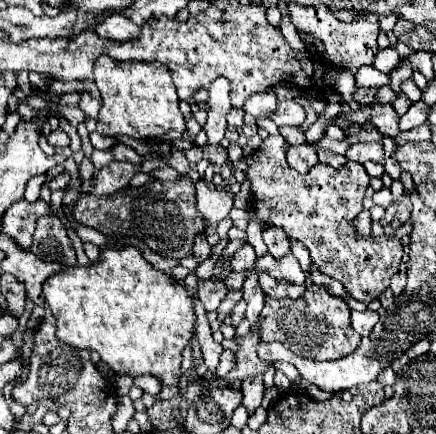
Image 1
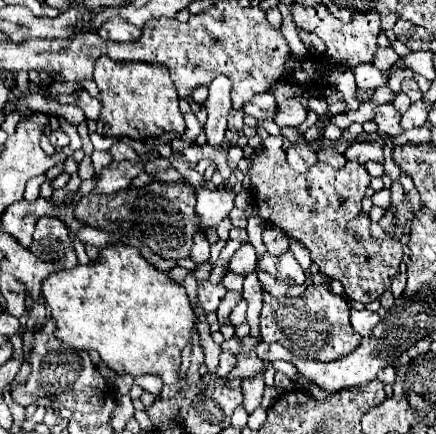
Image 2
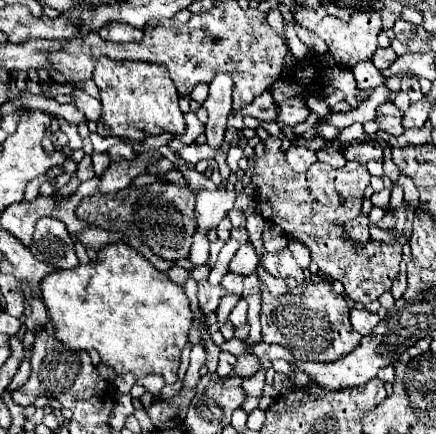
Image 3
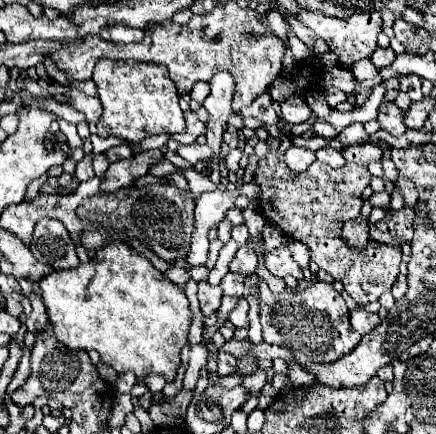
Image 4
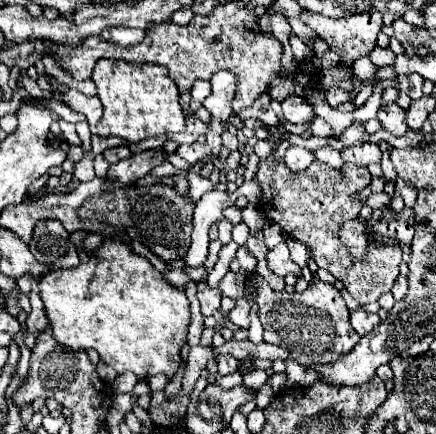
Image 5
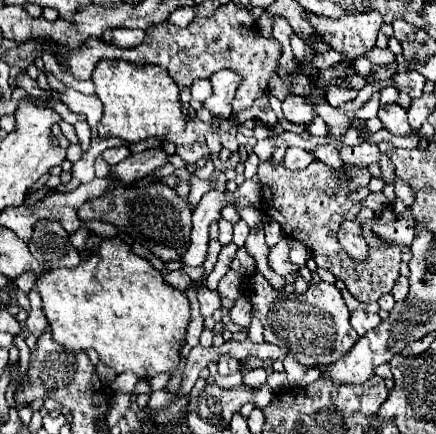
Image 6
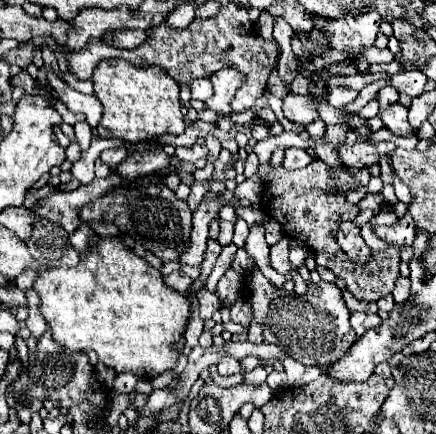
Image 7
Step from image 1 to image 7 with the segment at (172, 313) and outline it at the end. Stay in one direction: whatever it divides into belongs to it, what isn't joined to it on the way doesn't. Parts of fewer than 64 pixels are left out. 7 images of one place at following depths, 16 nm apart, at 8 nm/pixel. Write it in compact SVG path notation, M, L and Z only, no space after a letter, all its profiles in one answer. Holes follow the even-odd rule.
M102 238L96 246L80 256L80 264L76 268L42 270L34 282L34 290L42 300L40 310L52 330L52 338L62 348L70 352L96 350L102 364L114 368L118 374L134 372L138 378L152 378L176 368L178 352L174 350L174 342L186 332L190 302L184 294L168 288L162 282L160 270L138 258L118 238Z

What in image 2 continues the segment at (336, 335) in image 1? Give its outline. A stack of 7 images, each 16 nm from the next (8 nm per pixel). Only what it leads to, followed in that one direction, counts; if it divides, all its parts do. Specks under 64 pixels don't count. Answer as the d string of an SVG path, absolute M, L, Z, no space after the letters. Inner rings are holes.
M310 284L298 298L274 298L264 292L264 308L260 314L262 342L280 342L292 354L308 360L330 362L356 350L360 334L350 326L350 308L342 296L330 292L324 284Z

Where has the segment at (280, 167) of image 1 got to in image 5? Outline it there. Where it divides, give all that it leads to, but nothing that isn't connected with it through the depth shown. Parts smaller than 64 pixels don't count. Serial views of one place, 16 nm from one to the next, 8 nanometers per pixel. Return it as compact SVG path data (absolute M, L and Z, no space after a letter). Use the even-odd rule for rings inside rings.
M274 150L266 160L258 162L256 170L256 180L262 188L262 214L276 222L290 238L304 242L318 268L328 270L336 280L344 282L344 288L358 304L376 302L384 292L390 292L398 278L398 264L402 262L402 250L398 244L369 245L367 254L360 259L352 256L338 238L340 226L360 214L362 200L352 196L360 194L370 184L370 178L368 168L364 166L344 164L340 170L334 170L320 160L314 160L304 172L292 172L286 168L284 160L276 160Z

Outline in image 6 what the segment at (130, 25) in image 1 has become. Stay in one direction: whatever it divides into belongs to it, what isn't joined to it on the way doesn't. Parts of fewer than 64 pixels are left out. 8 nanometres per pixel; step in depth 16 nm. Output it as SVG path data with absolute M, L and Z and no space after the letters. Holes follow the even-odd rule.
M110 28L108 32L102 34L102 40L112 42L122 48L132 48L136 44L142 44L144 40L144 30L132 30L132 28Z

